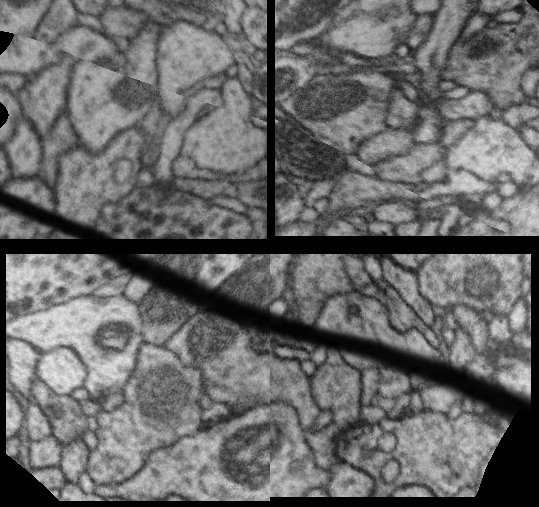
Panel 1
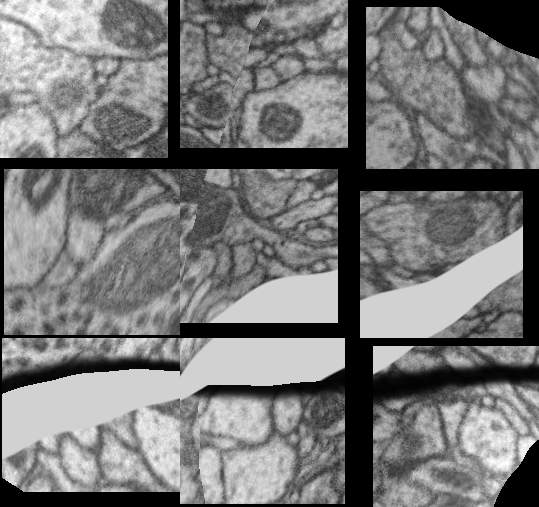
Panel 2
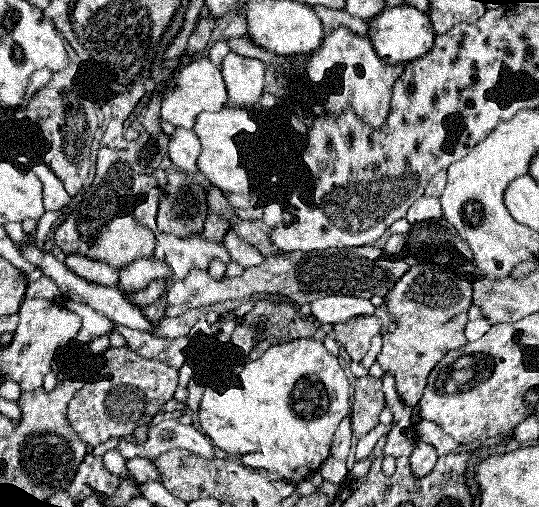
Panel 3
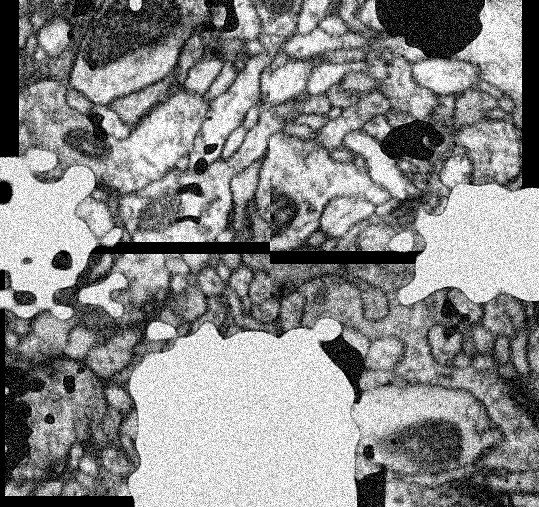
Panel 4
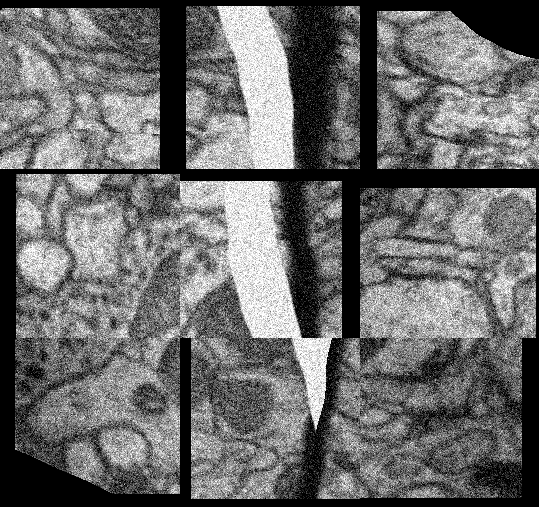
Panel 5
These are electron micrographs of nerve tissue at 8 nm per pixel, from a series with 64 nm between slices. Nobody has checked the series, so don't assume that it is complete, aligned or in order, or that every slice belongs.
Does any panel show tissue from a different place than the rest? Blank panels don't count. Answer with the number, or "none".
4

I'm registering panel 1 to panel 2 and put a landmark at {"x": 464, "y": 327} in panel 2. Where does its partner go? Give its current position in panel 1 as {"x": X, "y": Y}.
{"x": 484, "y": 186}

